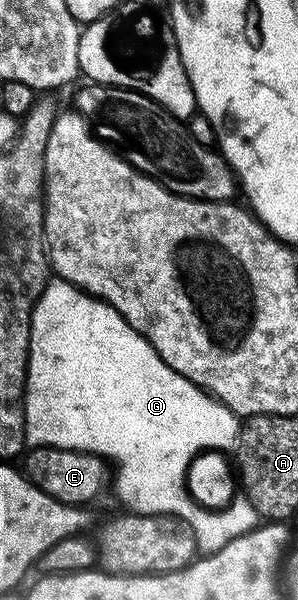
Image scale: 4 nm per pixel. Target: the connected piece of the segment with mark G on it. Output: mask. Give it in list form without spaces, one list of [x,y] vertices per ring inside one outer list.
[[[55,278],[48,283],[31,315],[31,349],[27,351],[25,432],[28,437],[35,436],[36,445],[72,448],[74,452],[102,456],[113,465],[113,488],[115,484],[120,502],[127,507],[124,509],[140,516],[180,516],[195,531],[196,545],[210,554],[252,531],[257,517],[246,498],[238,498],[228,508],[210,512],[189,493],[185,483],[188,468],[200,454],[210,453],[213,450],[210,448],[234,449],[240,427],[240,417],[173,371],[150,342],[121,318],[117,309],[64,280]]]

